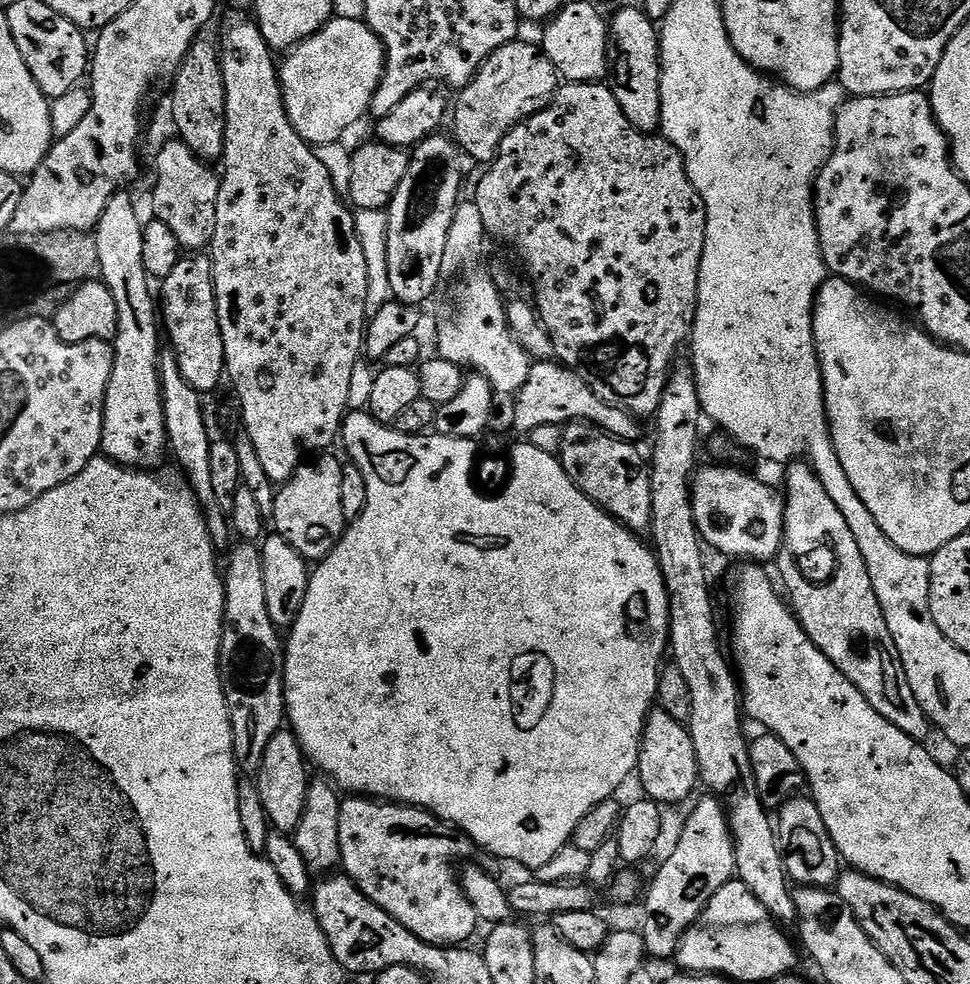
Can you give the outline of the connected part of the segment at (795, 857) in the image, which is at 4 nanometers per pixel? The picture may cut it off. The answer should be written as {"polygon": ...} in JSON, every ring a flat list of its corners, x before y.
{"polygon":[[808,796,792,797,778,810,777,837,783,854,784,869,799,887,831,887,842,871,840,853,830,838,815,803]]}

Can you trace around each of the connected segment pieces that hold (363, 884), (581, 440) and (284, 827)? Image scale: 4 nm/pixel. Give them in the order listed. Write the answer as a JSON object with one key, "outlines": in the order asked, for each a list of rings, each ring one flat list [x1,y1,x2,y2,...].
{"outlines":[[[349,795,341,799,338,810,338,842,340,843,340,862,348,879,352,880,390,918,402,922,410,934,422,938,427,944,441,946,464,946,476,932,478,921,474,906,466,898,460,885,458,868,454,865,463,856,474,852,473,845,463,842,462,836,452,825,437,820,434,814,412,808,409,804,381,802,366,796]],[[573,422,563,425,560,433,560,450,558,459,566,470,566,474,606,514,610,514,624,528,634,533,644,534,652,527,652,477,649,469,645,467,646,460,640,457,635,443,619,440,603,432,596,424]],[[282,730,270,738,266,754,262,754,262,766,255,773,254,783,258,794,262,794,262,806,268,815,269,825,275,831,291,834,302,822,302,810,306,810,306,790,310,783,310,765,300,743,291,730]]]}

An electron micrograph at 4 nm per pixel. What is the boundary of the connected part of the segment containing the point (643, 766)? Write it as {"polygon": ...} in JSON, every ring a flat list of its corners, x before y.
{"polygon":[[658,706,648,713,644,723,635,775,640,776,640,784,644,787,643,795,661,806,680,804,698,788,700,767,687,727,670,718,670,714,666,714,666,710]]}

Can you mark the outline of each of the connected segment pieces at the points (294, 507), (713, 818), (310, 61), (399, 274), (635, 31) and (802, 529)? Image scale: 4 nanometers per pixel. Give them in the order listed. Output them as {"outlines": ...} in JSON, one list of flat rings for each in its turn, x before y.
{"outlines":[[[324,454,319,458,309,459,301,464,286,483,279,485,273,502,273,514,270,520,272,524,276,523,275,535,280,536,286,542,290,542,290,546,294,546,294,550,298,550,298,554,302,554,304,559,309,562,319,562,324,557,329,556,336,543,343,538,346,527,346,521,342,514,344,464,328,455,332,454]],[[712,794,704,797,692,808,692,813,680,828,676,849,665,858,642,896,644,904,644,951,656,960,675,957,682,938,696,924,706,910,710,898,736,876,736,847,728,825,728,810,723,799]],[[333,18,321,32,291,49,278,71,284,105,296,133,313,146,335,144,347,128,369,115,374,90,384,76,384,44,363,20]],[[435,134,433,136,428,136,411,149,406,174,402,174,402,182,398,182,398,188,394,190,394,196,388,203,386,209,388,213,388,225,386,226,386,270,388,271,388,277,390,278,390,290,392,291,391,299,401,304,424,306,424,303,435,294,436,287,439,286,440,280,442,280,442,277,444,276,442,270,443,255,445,253,447,234,450,233,451,220,455,216,457,205,462,200,462,195,460,195,460,183,464,180,465,161,462,159,460,145,456,143,455,139,448,137,447,140,447,138,442,135,443,134]],[[639,6,624,8,608,25,608,74,622,114,640,132,655,133,660,126,660,37,657,25]],[[792,462,787,465,788,473,784,476,784,537,780,543,780,576,784,579,783,591,790,601,790,607,797,620,804,627,805,634,858,686,858,690,902,734,924,742,930,733,930,721,922,710,918,698,914,698,914,690,910,690,910,682,906,678,906,670,902,666,902,658,898,654,898,646,894,646,894,638,890,638,890,630,886,626,886,618,882,606,878,606,878,594,874,594,874,586,870,586,870,570,866,570,866,562,858,550,858,542,854,542,854,534,850,534,850,526,846,526,846,518,834,506,830,494,826,494,826,486,818,478,818,474,807,462]]]}

